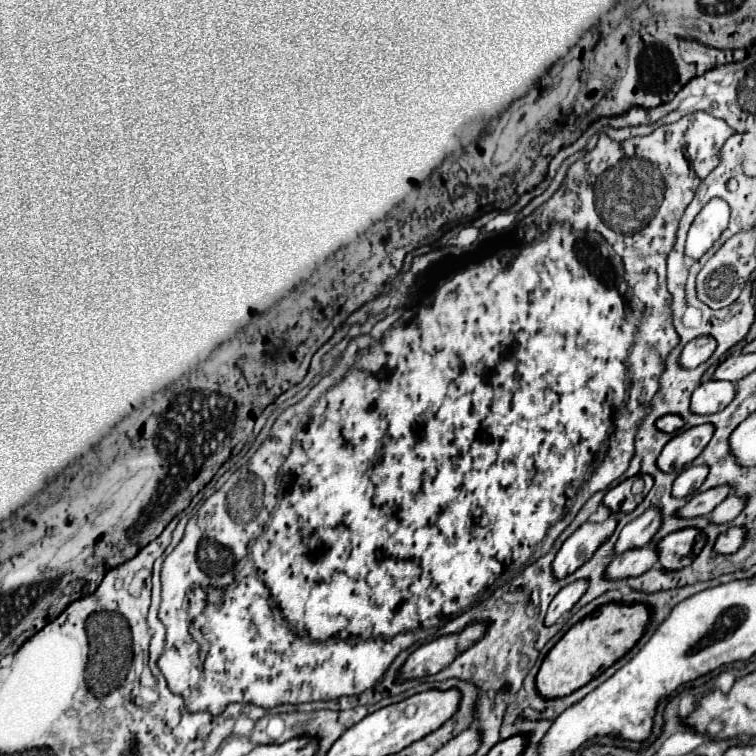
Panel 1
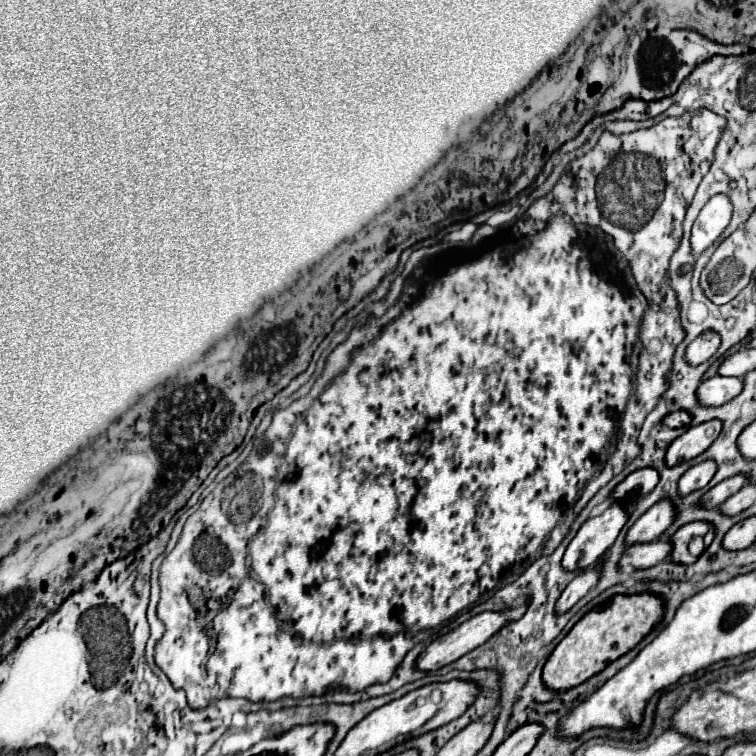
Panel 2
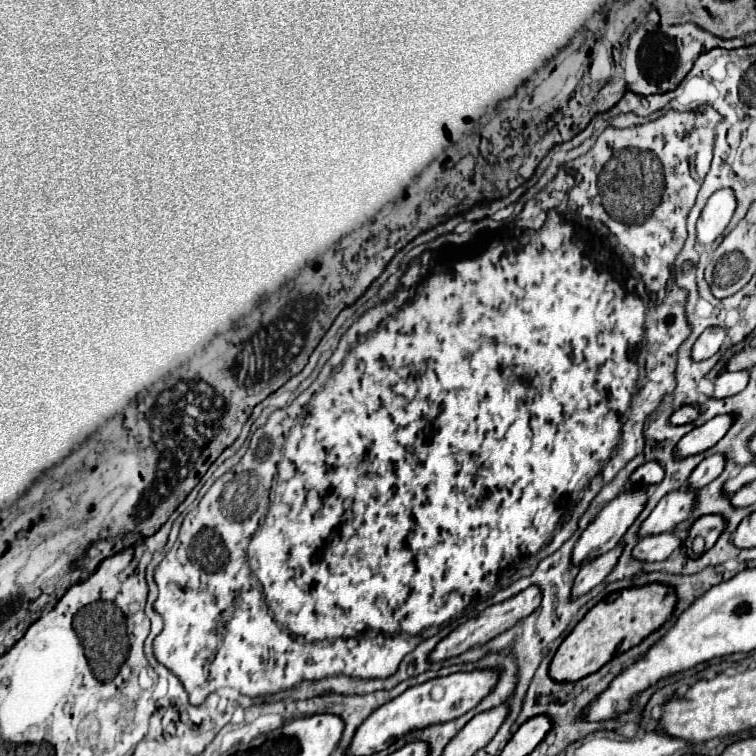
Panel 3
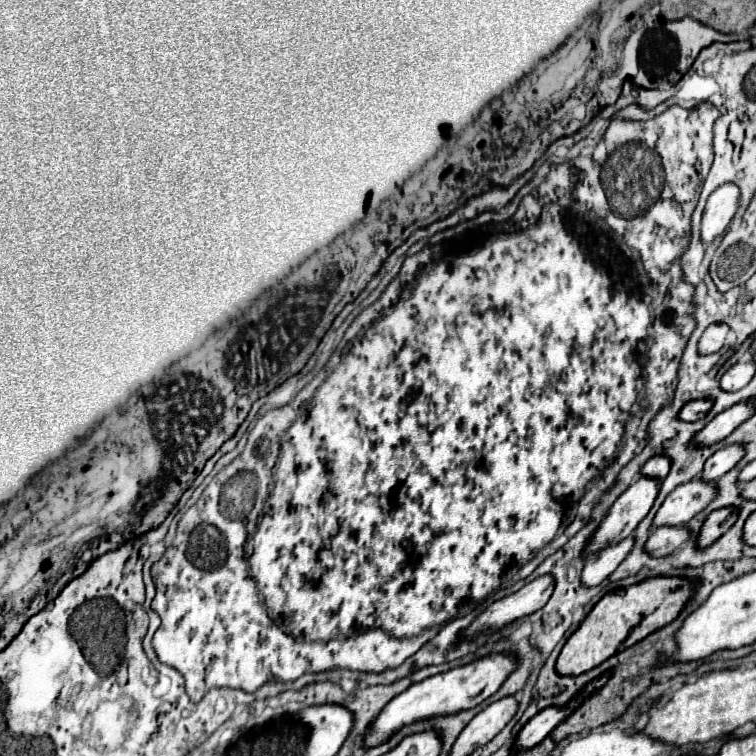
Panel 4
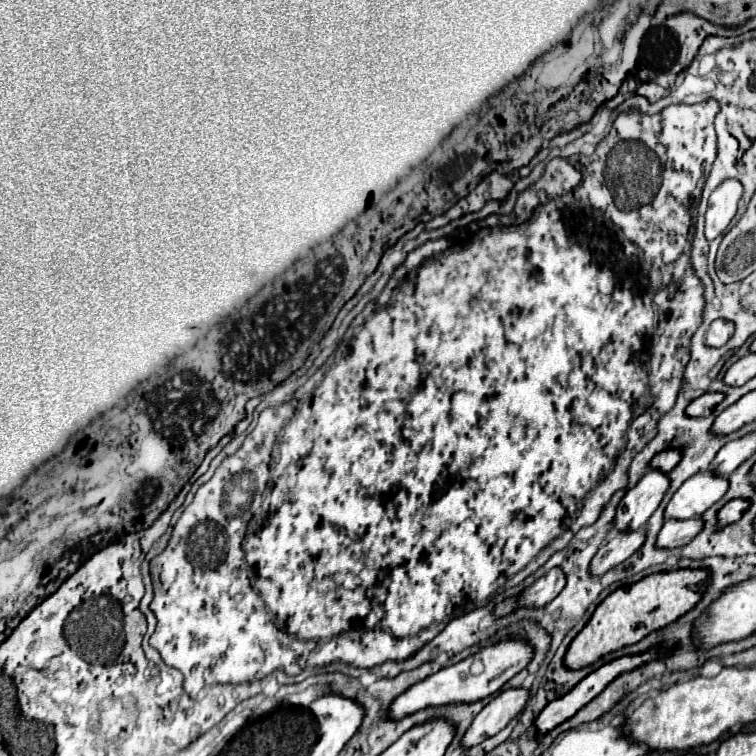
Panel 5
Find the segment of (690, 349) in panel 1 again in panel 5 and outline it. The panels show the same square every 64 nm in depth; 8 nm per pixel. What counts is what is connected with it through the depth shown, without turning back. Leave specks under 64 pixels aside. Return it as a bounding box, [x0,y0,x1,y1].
[706,318,734,348]

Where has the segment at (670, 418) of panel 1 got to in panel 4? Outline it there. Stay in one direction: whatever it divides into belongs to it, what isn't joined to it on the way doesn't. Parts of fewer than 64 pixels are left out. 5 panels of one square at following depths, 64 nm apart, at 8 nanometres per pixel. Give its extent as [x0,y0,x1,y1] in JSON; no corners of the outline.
[680,398,714,422]

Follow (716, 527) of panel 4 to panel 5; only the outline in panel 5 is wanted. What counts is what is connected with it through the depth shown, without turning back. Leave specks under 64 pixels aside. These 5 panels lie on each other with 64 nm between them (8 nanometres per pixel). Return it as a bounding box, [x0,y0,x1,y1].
[718,498,750,524]

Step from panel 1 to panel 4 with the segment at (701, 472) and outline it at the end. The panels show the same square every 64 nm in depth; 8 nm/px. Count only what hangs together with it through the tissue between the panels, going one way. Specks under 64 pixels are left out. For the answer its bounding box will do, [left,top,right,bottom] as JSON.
[702,444,746,482]

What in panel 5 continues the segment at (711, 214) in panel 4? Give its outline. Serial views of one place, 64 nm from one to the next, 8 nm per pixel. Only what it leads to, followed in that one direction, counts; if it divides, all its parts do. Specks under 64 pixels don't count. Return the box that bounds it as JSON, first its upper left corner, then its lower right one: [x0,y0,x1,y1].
[706,178,744,240]

